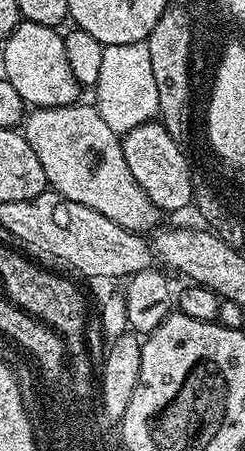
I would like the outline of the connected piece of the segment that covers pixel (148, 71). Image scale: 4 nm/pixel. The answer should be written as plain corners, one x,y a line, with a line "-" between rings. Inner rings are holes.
146,42
137,44
113,44
103,47
101,76
93,87
94,105
101,112
101,120
122,136
141,124
152,121
158,115
156,81
153,80
152,61

